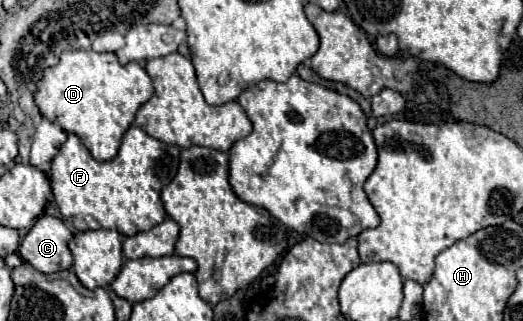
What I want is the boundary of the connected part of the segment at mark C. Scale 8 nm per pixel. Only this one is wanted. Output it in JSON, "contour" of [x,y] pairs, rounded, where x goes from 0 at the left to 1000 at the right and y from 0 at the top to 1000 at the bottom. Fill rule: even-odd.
{"contour":[[[78,670],[63,713],[36,763],[36,801],[78,850],[109,850],[136,838],[140,794],[132,751],[140,726],[132,707],[98,670]]]}

